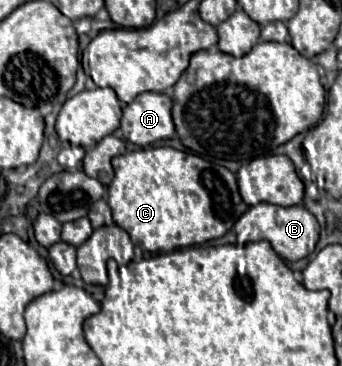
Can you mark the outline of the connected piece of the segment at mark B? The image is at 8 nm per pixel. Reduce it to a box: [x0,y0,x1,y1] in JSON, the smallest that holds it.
[234,202,320,260]

